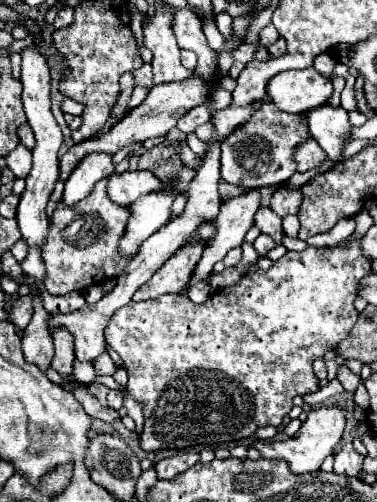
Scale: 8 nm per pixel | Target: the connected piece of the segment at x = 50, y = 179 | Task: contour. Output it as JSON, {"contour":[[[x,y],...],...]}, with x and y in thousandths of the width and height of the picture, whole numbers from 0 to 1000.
{"contour":[[[93,88],[72,92],[61,104],[56,104],[56,167],[61,167],[61,211],[66,211],[66,227],[72,227],[72,243],[82,247],[88,263],[93,263],[93,295],[88,295],[88,335],[72,351],[72,371],[66,371],[66,382],[56,386],[56,398],[50,398],[50,410],[45,410],[45,446],[50,446],[50,458],[56,458],[56,470],[61,478],[72,482],[77,490],[77,502],[72,502],[72,514],[56,522],[56,534],[61,534],[61,546],[98,558],[98,562],[114,562],[119,558],[119,522],[114,522],[114,510],[109,510],[109,494],[125,478],[125,466],[130,466],[130,438],[125,438],[125,426],[119,426],[119,410],[130,402],[130,390],[146,375],[146,363],[156,359],[156,267],[162,267],[162,255],[151,251],[141,227],[135,227],[135,147],[130,147],[130,131],[125,131],[125,120],[114,116],[114,108],[93,96]]]}

